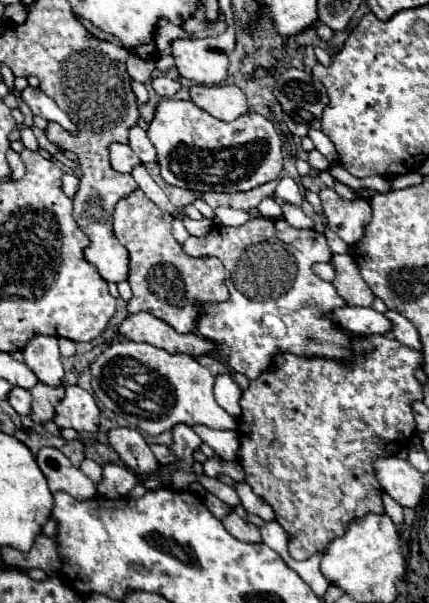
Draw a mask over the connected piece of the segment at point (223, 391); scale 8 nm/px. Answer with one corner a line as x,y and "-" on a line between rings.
230,373
216,377
216,385
214,385
216,403
218,403
228,415
232,415
234,419
238,419
238,417
242,415
242,409
240,409
240,405
238,405
240,393
242,393
242,391
240,391
238,385
232,381

